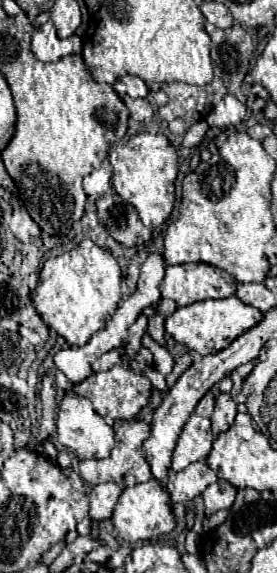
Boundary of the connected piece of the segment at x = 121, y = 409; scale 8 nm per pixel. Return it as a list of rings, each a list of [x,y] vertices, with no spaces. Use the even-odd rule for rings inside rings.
[[[142,347],[130,361],[128,365],[116,363],[112,369],[102,371],[102,373],[92,373],[90,377],[86,377],[84,381],[76,383],[72,389],[76,395],[88,397],[94,405],[94,411],[102,417],[110,417],[110,419],[122,419],[122,421],[130,421],[134,419],[142,407],[148,405],[150,395],[152,395],[152,383],[148,377],[144,377],[144,369],[152,367],[152,353]]]

